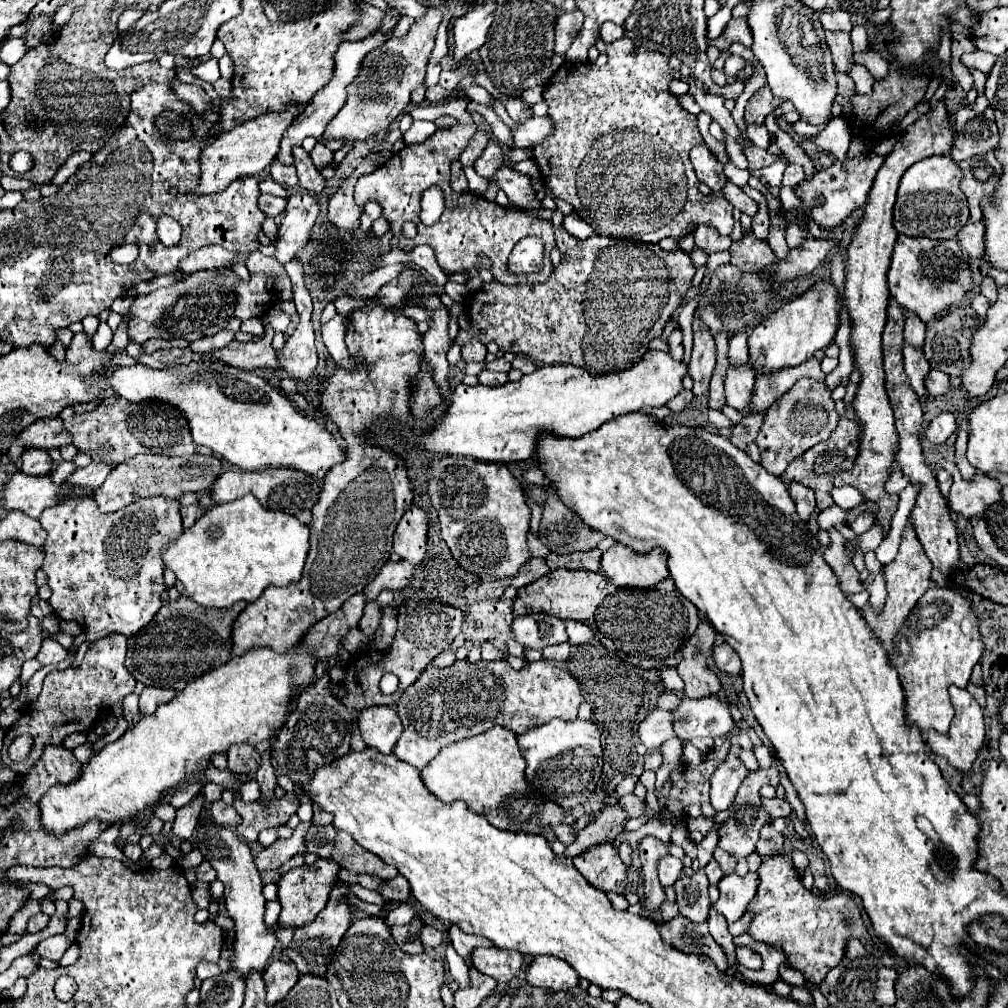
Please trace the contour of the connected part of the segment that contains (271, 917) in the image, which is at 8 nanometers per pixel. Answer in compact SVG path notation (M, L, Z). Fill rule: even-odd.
M267 901L264 921L268 927L273 926L274 922L278 921L278 912L281 911L280 903L276 901Z

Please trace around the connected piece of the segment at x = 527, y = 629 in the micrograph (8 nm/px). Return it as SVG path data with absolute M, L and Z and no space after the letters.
M552 614L516 616L512 624L512 632L522 646L534 650L544 650L546 646L568 642L564 622L560 618L554 618Z

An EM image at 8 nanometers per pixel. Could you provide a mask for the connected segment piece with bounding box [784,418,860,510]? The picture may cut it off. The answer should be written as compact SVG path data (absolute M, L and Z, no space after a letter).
M840 418L840 424L836 426L832 438L828 438L826 442L820 442L820 444L812 446L810 450L806 450L802 456L794 458L788 464L788 468L784 472L786 480L800 482L800 484L812 488L814 494L816 494L816 506L818 506L818 510L826 510L828 506L834 504L834 500L830 498L832 480L834 480L834 476L838 472L850 470L854 466L854 460L856 460L856 454L858 454L858 434L860 434L860 428L858 428L856 420Z

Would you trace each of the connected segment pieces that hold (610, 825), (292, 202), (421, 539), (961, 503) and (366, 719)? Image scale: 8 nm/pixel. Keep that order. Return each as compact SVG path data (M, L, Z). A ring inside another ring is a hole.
M620 804L606 808L594 824L582 828L582 830L576 834L576 842L566 848L566 854L568 854L570 858L574 858L574 856L578 856L578 854L584 854L584 852L590 850L592 846L610 844L610 842L622 832L622 822L624 822L626 818L628 818L628 816L626 816L626 812L622 810Z
M294 192L288 198L286 214L278 226L278 236L274 242L274 258L280 264L292 260L306 246L306 242L310 242L310 230L318 212L318 202L310 192Z
M410 506L394 532L394 552L410 564L420 564L426 554L426 532L428 514L418 506Z
M944 462L944 468L950 470L954 476L954 484L950 488L950 494L946 498L946 506L952 514L960 514L966 520L972 516L982 514L982 510L1000 498L1000 484L988 476L974 474L972 480L962 480L958 466L954 462Z
M392 706L364 708L358 714L358 728L366 746L372 746L382 754L392 754L402 734L400 718Z

